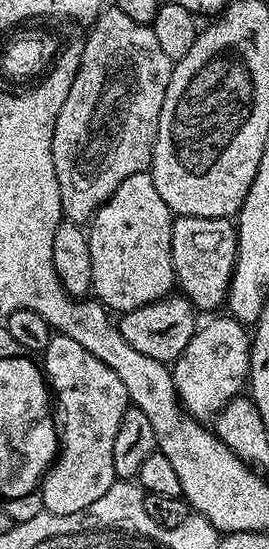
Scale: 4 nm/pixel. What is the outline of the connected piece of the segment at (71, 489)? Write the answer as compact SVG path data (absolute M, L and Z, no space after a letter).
M54 333L43 352L43 358L43 373L59 411L59 449L52 466L41 480L41 506L55 516L71 516L71 512L85 512L86 508L95 504L95 500L99 500L99 496L103 496L103 492L107 492L117 478L111 452L115 449L119 420L123 420L123 412L127 412L131 403L123 380L119 380L119 376L115 376L115 372L111 372L111 368L107 368L99 356L91 356L91 352L87 352L87 348L83 348L83 344L78 344L71 336Z

